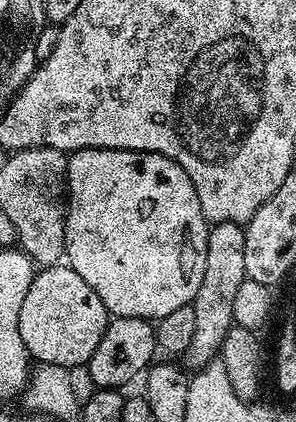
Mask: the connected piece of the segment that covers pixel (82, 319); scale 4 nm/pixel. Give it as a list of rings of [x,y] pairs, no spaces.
[[[48,265],[37,270],[30,281],[30,289],[26,297],[22,297],[22,309],[18,313],[18,333],[22,333],[22,341],[26,345],[29,356],[37,364],[53,363],[69,369],[83,368],[89,357],[98,349],[98,341],[102,341],[102,333],[110,322],[107,309],[102,305],[98,293],[78,277],[73,267],[67,265]]]

